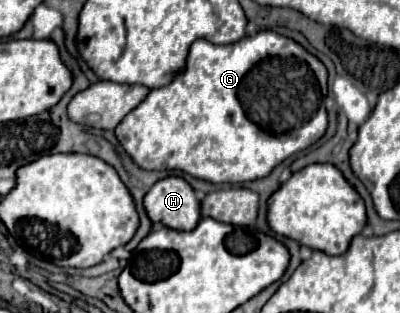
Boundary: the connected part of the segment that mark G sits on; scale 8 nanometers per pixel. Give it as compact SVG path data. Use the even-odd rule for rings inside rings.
M260 31L252 37L242 37L236 43L230 45L212 45L206 39L196 39L188 51L186 57L186 65L182 71L178 71L174 75L174 79L160 87L160 89L152 89L146 99L134 107L134 111L130 111L130 115L126 115L126 119L122 119L122 123L118 123L118 127L114 129L116 139L120 141L120 145L124 147L124 151L132 157L132 161L146 171L184 171L196 179L204 179L210 183L244 183L244 181L252 181L252 179L260 179L266 177L278 163L282 163L286 157L310 147L312 143L316 143L328 125L328 115L326 115L326 107L324 107L324 97L328 91L326 85L328 73L324 69L324 65L310 53L306 53L296 41L282 37L274 31Z

